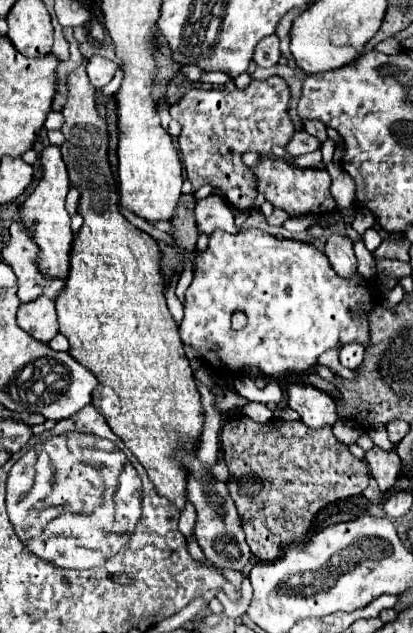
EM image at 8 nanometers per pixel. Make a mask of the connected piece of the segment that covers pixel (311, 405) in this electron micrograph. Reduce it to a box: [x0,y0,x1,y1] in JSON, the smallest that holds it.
[286,384,338,428]

